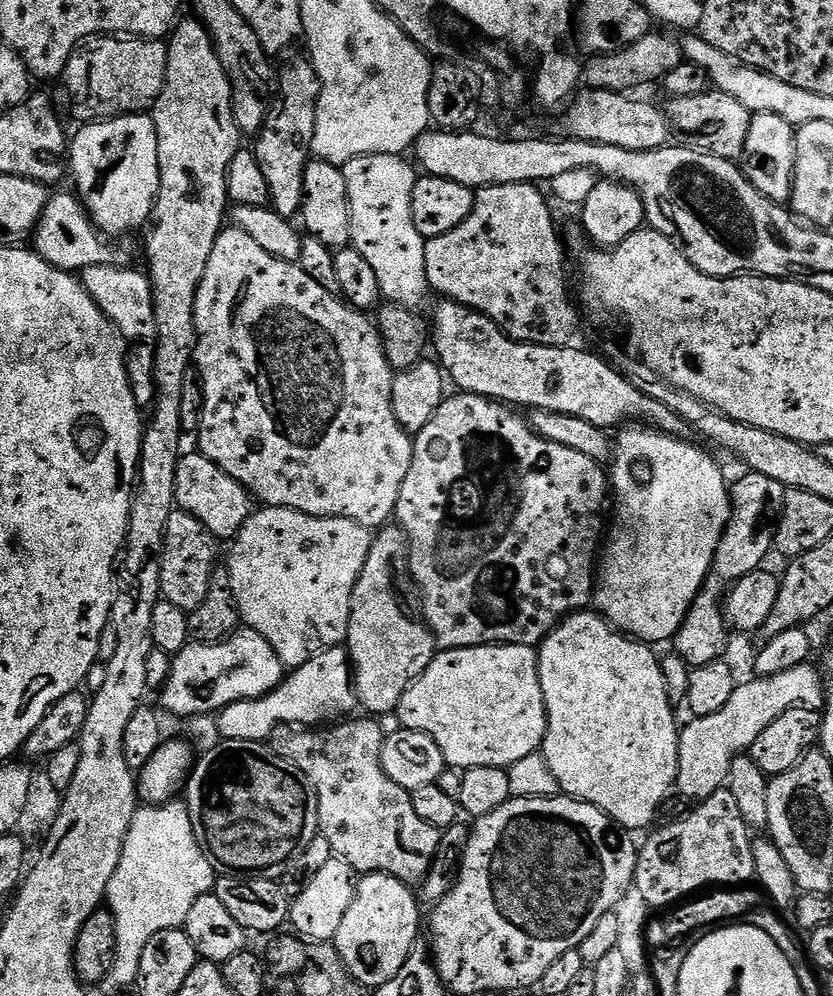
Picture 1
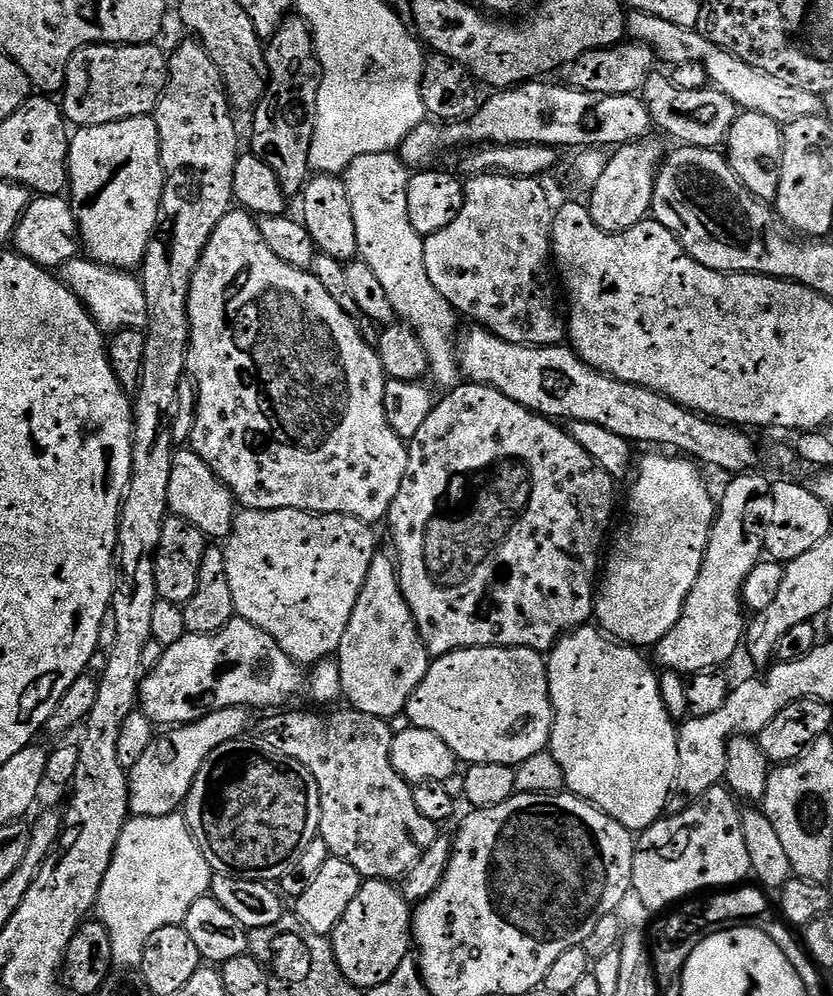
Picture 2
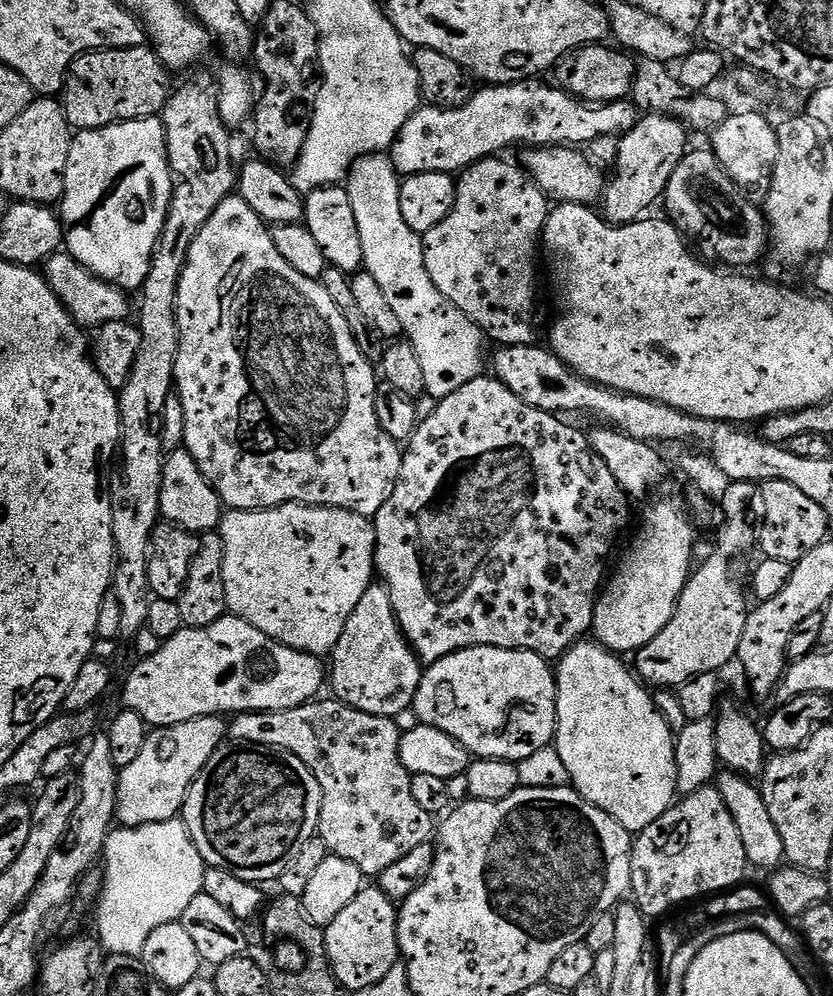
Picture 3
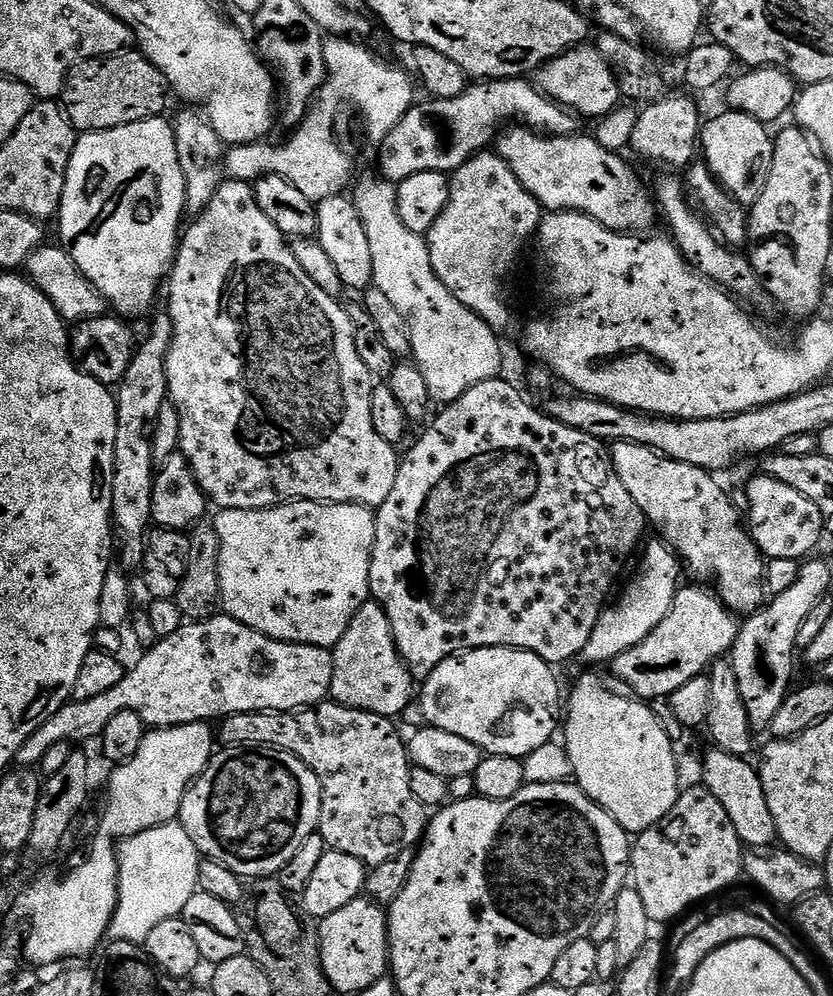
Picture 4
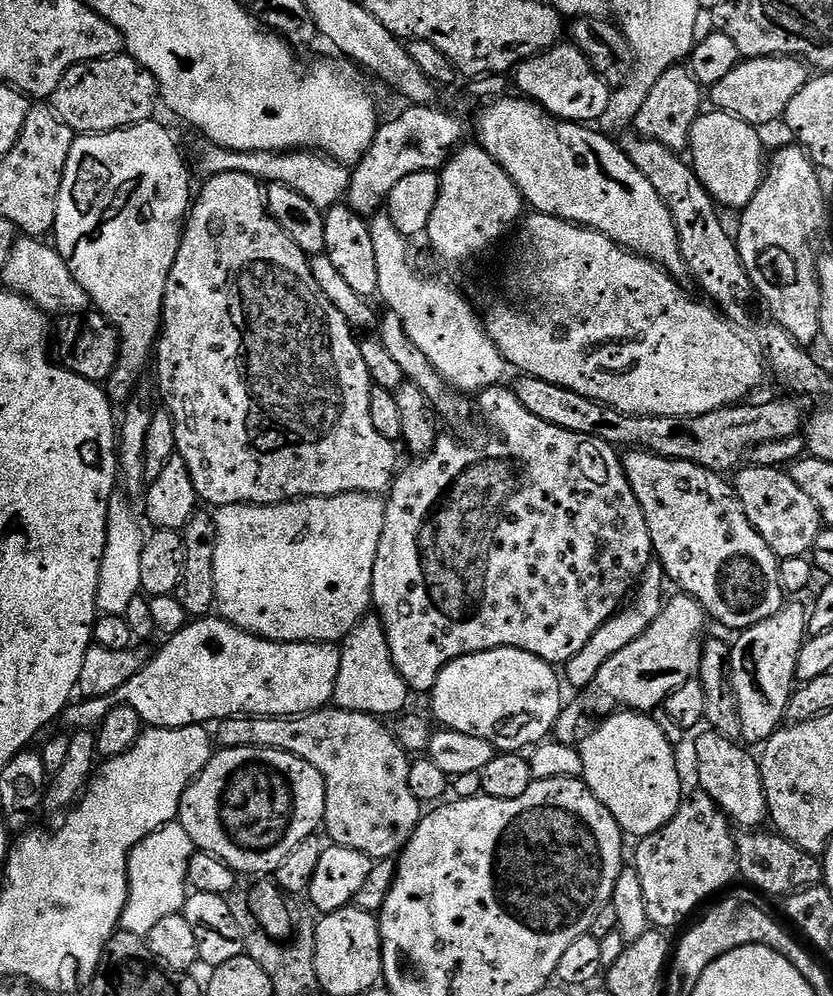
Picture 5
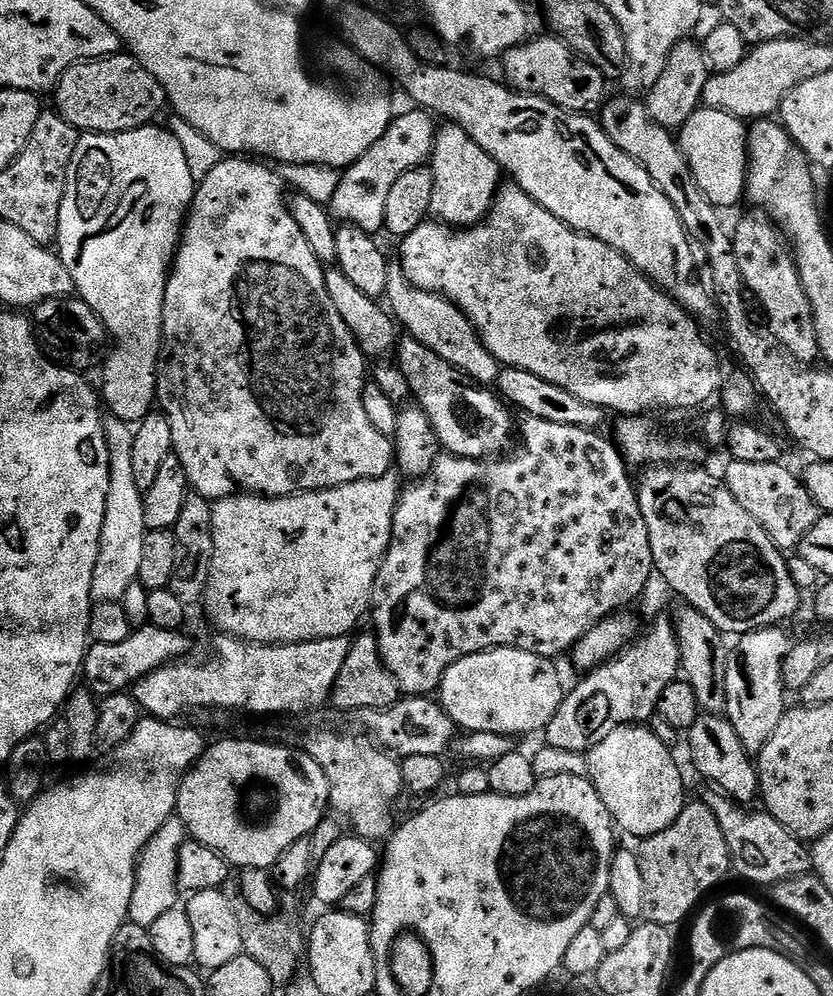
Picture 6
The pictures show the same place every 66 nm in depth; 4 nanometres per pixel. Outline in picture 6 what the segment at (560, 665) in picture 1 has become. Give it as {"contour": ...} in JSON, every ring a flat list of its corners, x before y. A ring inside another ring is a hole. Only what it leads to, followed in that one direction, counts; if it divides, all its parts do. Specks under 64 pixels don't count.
{"contour":[[648,726,616,728,598,746,587,753,588,779,592,781,606,810,612,815,613,825,621,833,629,832,635,838,647,838,666,830,682,814,686,803,684,797,684,776,676,765,673,749,666,747,655,737]]}

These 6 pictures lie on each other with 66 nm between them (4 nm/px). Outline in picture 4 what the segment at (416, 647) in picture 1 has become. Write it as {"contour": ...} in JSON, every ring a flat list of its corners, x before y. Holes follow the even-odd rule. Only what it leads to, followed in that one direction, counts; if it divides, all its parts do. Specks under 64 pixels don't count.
{"contour":[[369,598,358,610,358,614,354,614,350,626,346,626,346,634,342,634,331,653,334,678,330,696,335,703,389,718,400,718,407,710,408,703,411,700,413,703,412,675,398,654,390,618,386,618,386,610,382,610,376,600]]}

